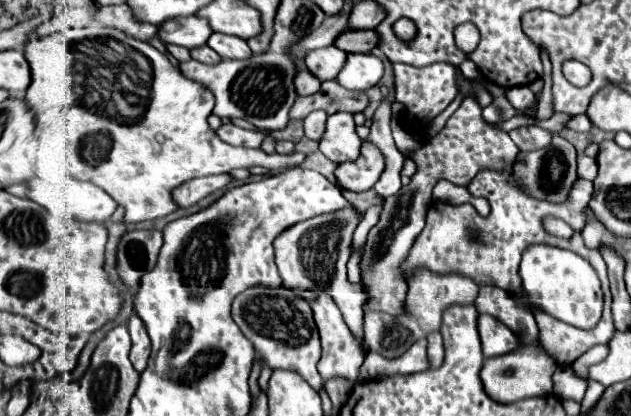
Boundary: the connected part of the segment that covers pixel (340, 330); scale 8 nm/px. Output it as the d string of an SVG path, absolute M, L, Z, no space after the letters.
M316 292L314 300L310 302L312 306L312 312L314 312L314 320L316 320L316 326L318 326L318 332L320 332L320 340L322 340L322 358L318 362L318 372L324 380L328 378L334 378L334 376L342 376L342 378L348 378L350 382L356 382L358 380L358 370L366 358L366 344L364 340L356 338L350 328L346 326L344 318L342 318L342 312L338 310L336 302L332 302L332 298L324 292Z

